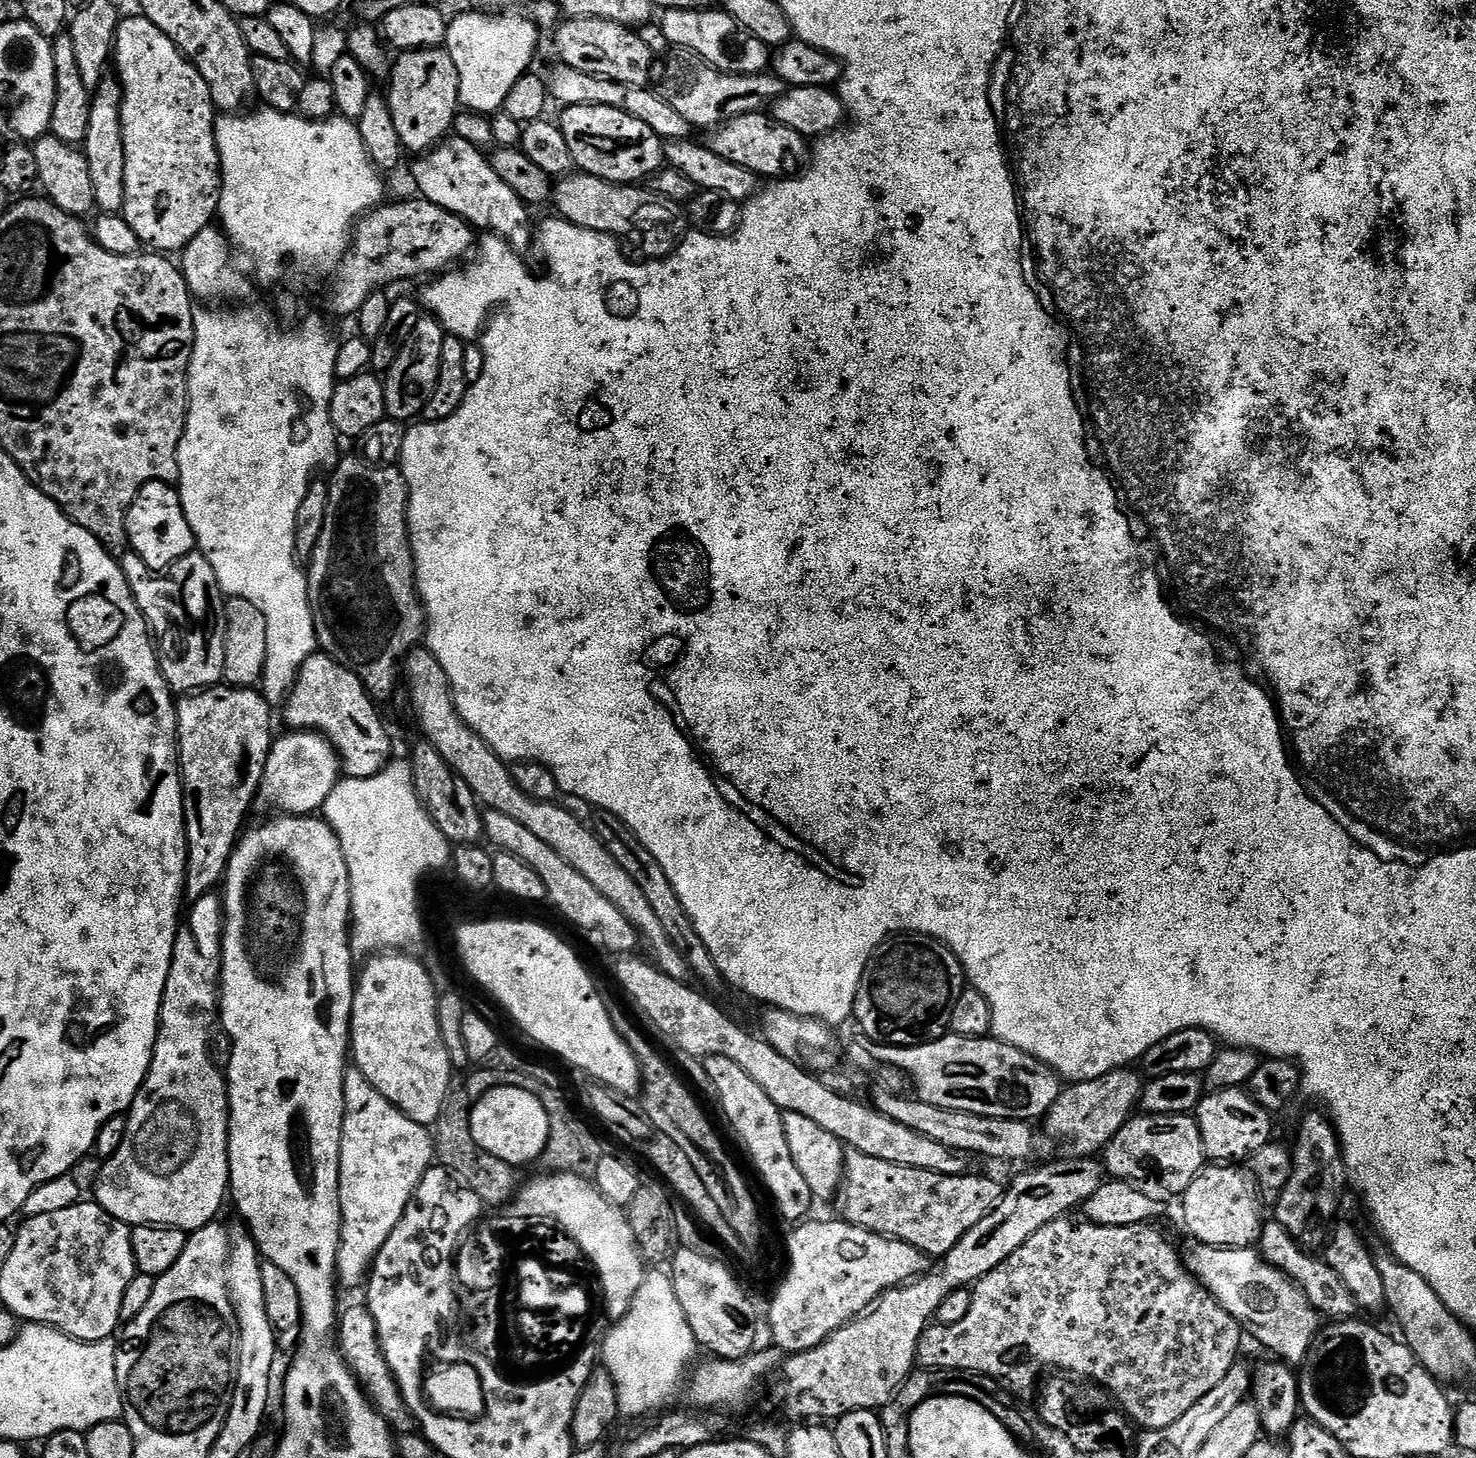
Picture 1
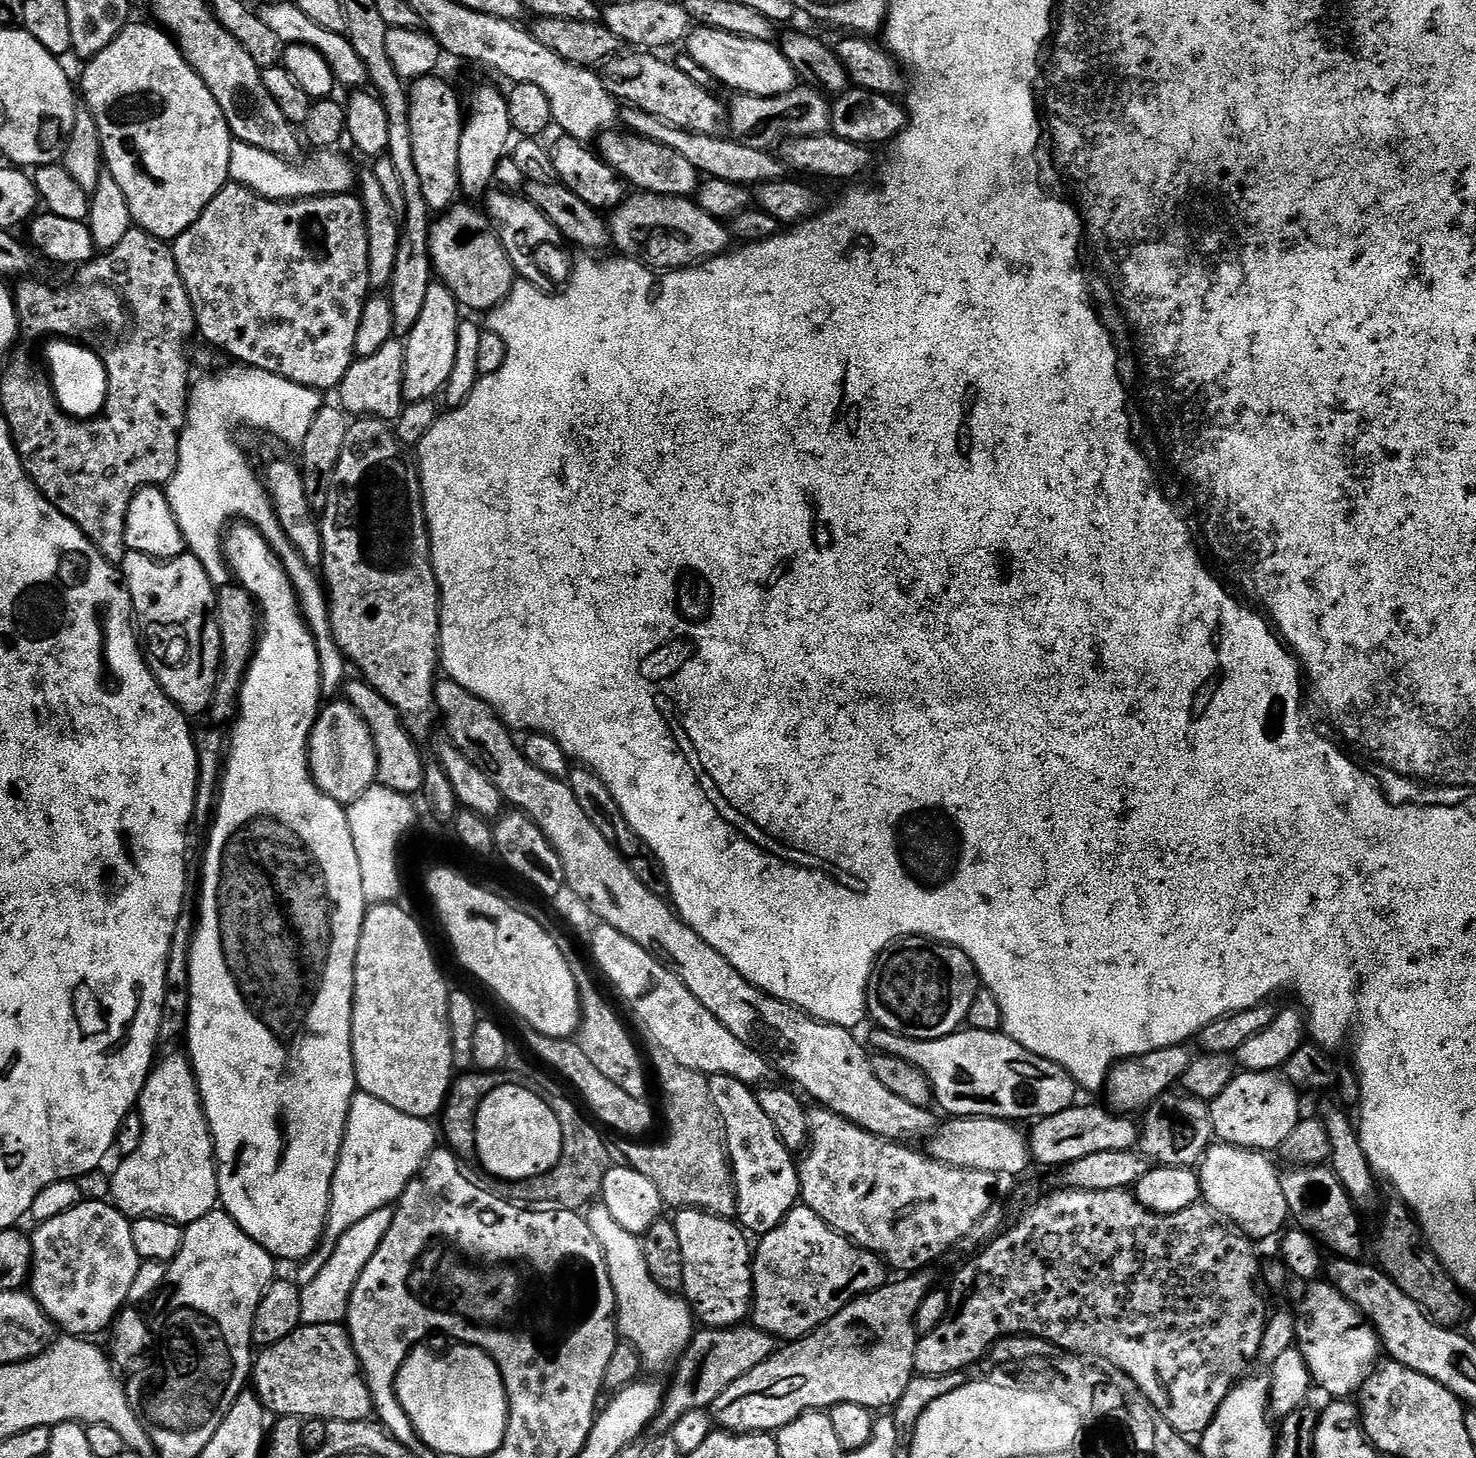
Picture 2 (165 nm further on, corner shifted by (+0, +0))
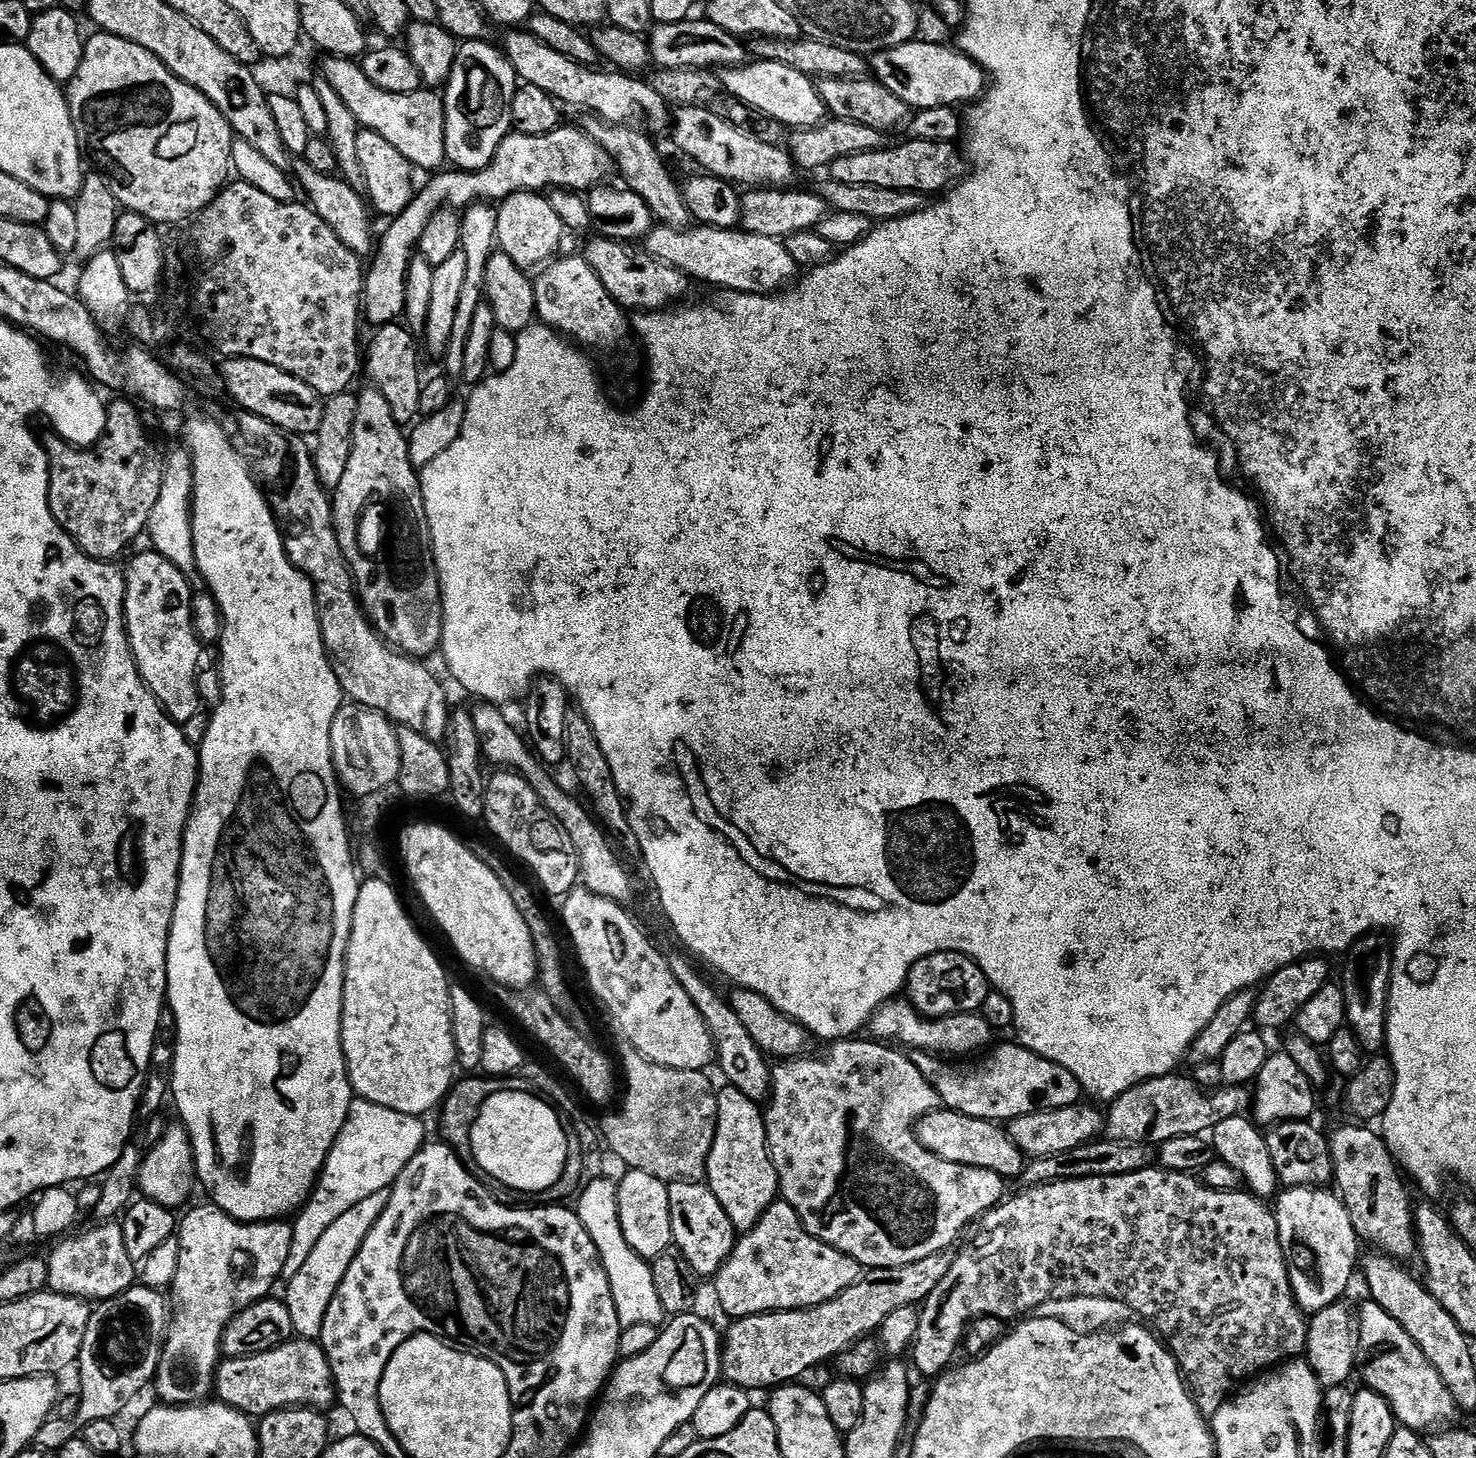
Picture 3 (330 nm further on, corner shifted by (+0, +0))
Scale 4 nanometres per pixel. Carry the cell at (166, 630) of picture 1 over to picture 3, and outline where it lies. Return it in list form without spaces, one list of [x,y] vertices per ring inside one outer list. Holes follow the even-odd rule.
[[[147,550],[140,552],[126,567],[124,578],[124,622],[128,629],[128,645],[132,648],[132,656],[136,660],[136,669],[140,671],[144,685],[154,694],[164,713],[176,724],[183,725],[202,712],[199,690],[196,688],[197,672],[202,667],[200,654],[202,643],[196,636],[192,620],[191,581],[175,568],[159,552]]]

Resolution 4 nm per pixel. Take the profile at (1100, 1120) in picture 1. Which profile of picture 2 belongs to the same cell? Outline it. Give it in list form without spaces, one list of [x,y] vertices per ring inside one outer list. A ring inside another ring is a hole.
[[[1181,1043],[1154,1050],[1150,1054],[1131,1056],[1129,1060],[1120,1060],[1109,1070],[1108,1081],[1102,1089],[1102,1096],[1108,1099],[1107,1107],[1117,1114],[1143,1113],[1165,1094],[1171,1093],[1175,1084],[1177,1087],[1183,1081],[1192,1059],[1194,1052]]]

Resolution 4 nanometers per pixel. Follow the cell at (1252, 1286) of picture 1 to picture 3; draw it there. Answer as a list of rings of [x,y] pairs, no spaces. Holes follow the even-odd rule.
[[[1371,1298],[1365,1299],[1360,1312],[1358,1308],[1358,1344],[1361,1349],[1380,1348],[1380,1353],[1364,1368],[1363,1383],[1386,1398],[1403,1427],[1436,1430],[1451,1425],[1448,1423],[1458,1416],[1458,1409],[1438,1370],[1430,1366],[1426,1354],[1418,1350],[1414,1338],[1410,1338],[1410,1334],[1406,1334],[1406,1330],[1402,1330],[1402,1326],[1398,1326],[1398,1322],[1394,1322],[1394,1318],[1390,1318],[1390,1314],[1386,1314],[1386,1310],[1382,1310],[1382,1306],[1375,1304]]]

